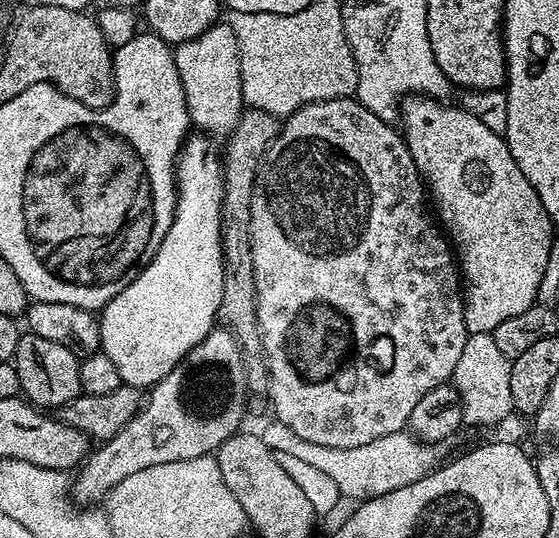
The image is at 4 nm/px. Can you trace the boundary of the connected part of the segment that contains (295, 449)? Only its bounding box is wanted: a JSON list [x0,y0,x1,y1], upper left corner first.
[258,420,445,502]

